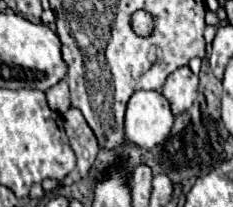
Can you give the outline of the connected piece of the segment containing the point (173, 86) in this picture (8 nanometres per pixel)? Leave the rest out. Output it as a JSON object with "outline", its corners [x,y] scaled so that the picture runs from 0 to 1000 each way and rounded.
{"outline":[[[811,319],[760,329],[734,348],[700,406],[700,464],[717,473],[734,531],[751,560],[785,551],[820,522],[820,502],[845,473],[845,396],[854,377],[811,338]]]}

